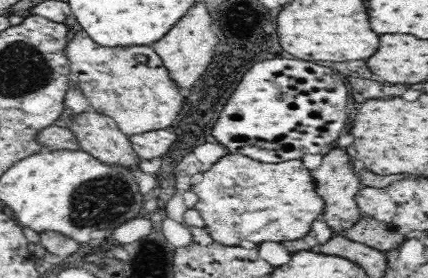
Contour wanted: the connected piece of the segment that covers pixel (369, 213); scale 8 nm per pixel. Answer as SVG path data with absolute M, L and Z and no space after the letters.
M362 187L355 196L355 203L361 216L375 218L381 223L390 224L397 214L397 203L382 189Z

